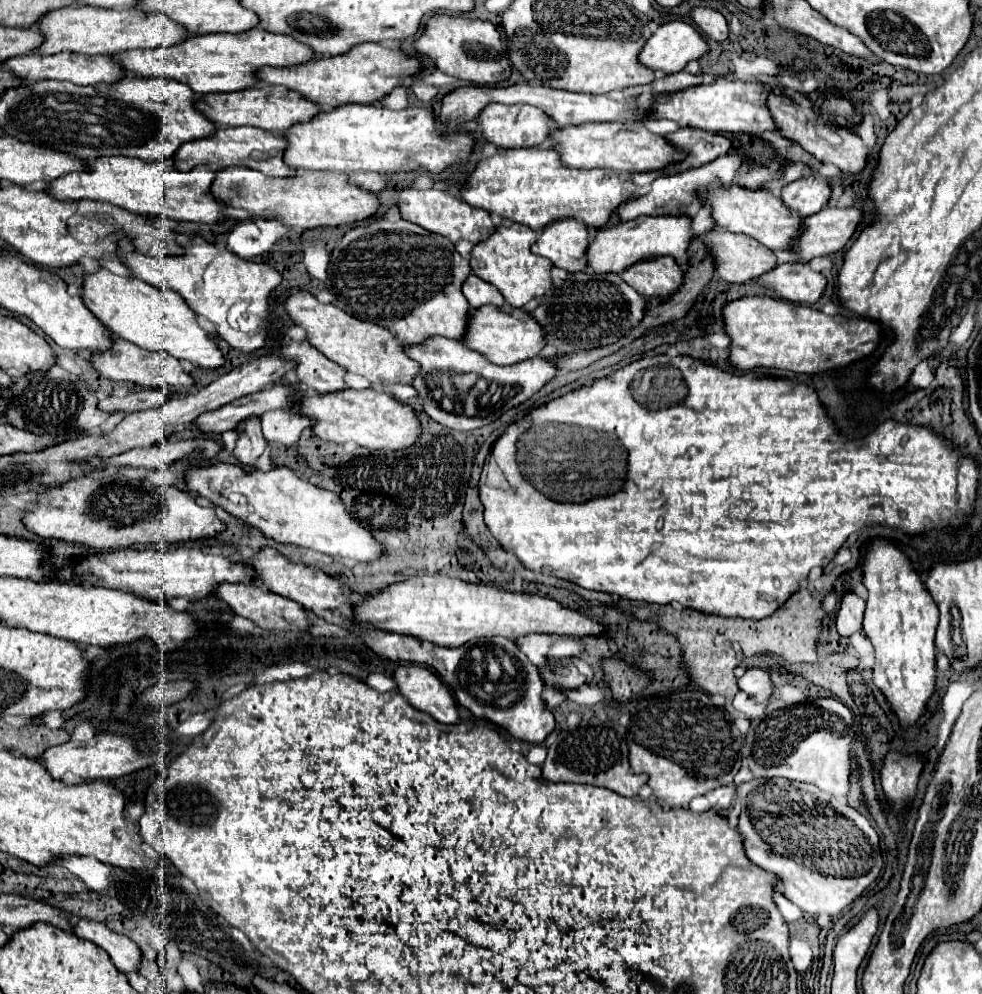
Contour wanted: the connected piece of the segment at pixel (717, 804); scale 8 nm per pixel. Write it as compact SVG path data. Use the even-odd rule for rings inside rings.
M727 785L727 787L719 787L719 789L711 791L711 793L707 793L705 797L707 797L709 803L713 805L713 809L725 811L725 809L731 805L733 795L735 795L735 785Z

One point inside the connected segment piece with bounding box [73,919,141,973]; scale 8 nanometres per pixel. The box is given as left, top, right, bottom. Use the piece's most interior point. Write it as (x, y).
(126, 956)

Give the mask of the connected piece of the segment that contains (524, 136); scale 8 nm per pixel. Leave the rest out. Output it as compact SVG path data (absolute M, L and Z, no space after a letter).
M491 103L489 107L485 107L481 111L481 115L477 117L481 129L483 129L483 137L503 149L517 149L517 147L535 147L541 145L543 141L549 139L551 129L553 129L553 121L549 115L545 115L543 109L533 107L533 105L499 105L499 103Z

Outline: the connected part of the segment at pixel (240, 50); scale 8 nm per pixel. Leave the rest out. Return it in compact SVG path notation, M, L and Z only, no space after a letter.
M259 27L243 33L215 33L215 35L199 35L189 37L181 45L161 47L151 51L125 51L115 55L125 67L127 73L135 73L137 77L165 77L175 79L189 85L195 93L231 93L239 89L253 87L257 79L257 71L265 65L269 67L293 67L301 63L309 63L315 59L315 53L297 39L287 35L277 35L271 31L263 31Z

